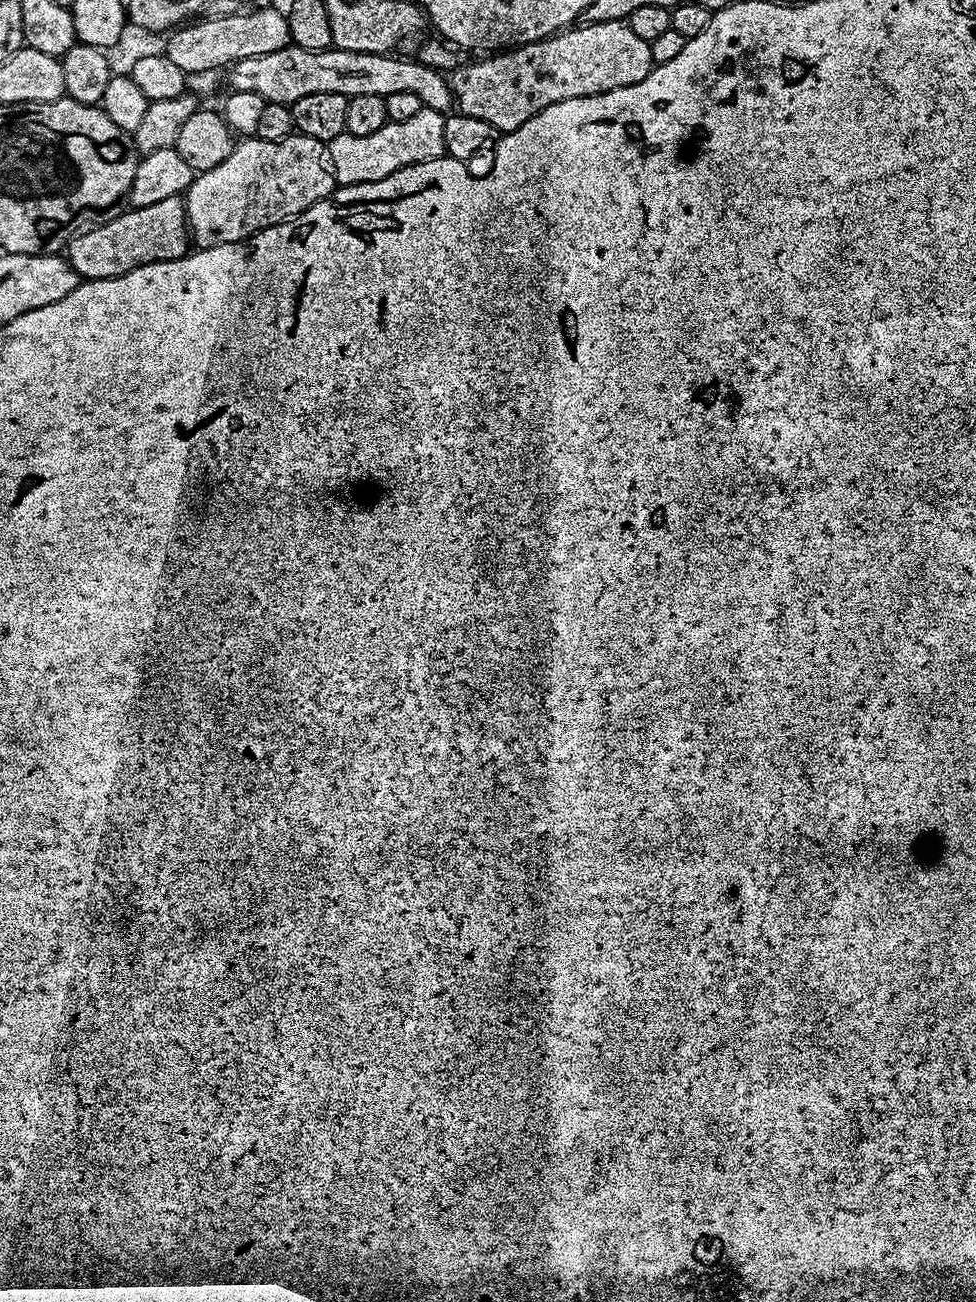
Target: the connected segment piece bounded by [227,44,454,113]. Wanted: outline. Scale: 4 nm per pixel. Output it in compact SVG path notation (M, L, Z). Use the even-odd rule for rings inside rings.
M289 45L272 54L237 60L227 73L231 87L238 92L258 94L267 103L291 105L308 94L334 93L343 96L378 94L389 96L396 93L414 93L425 108L447 113L454 104L451 85L436 69L427 68L418 60L402 60L395 55L324 49L320 52L306 51Z

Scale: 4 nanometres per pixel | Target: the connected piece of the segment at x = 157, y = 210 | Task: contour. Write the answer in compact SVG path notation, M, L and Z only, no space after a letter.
M180 196L162 198L162 202L154 202L154 206L129 207L127 211L121 211L105 224L84 230L89 232L81 231L73 235L66 248L66 259L76 271L77 277L85 281L110 280L147 264L177 260L188 255L190 229Z

